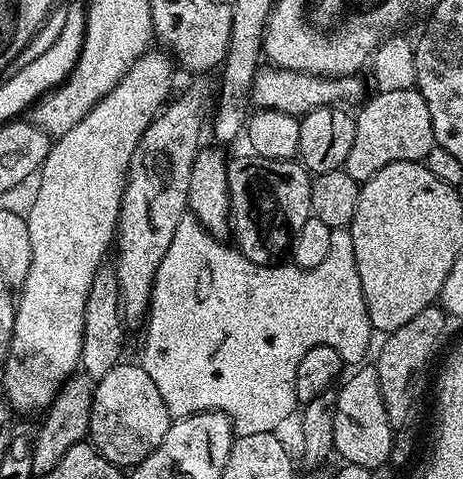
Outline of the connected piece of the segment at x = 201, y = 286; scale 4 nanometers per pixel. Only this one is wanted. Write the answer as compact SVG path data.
M186 213L180 220L180 224L176 224L176 232L172 235L172 244L168 244L168 252L164 252L164 260L160 260L160 268L156 272L154 277L154 283L152 284L152 292L150 293L150 308L144 319L144 325L146 325L146 339L142 342L142 358L140 358L140 364L144 368L144 372L148 372L148 376L152 376L152 381L156 384L156 388L160 392L161 398L164 399L164 404L168 408L171 419L186 418L190 414L202 414L206 410L218 410L222 414L229 416L231 422L234 424L234 432L237 436L256 436L256 432L268 432L269 434L275 433L290 418L290 413L293 412L294 406L299 405L298 397L296 396L296 368L300 368L300 360L304 360L304 355L308 352L312 352L312 348L317 346L327 346L328 348L336 348L336 352L340 352L343 363L350 364L350 362L358 362L354 364L362 364L366 358L366 353L370 350L370 334L372 335L372 327L370 325L370 317L368 316L368 308L364 304L364 288L360 288L360 272L356 272L356 252L352 249L352 236L349 229L346 228L334 228L332 229L332 248L328 252L328 256L324 259L324 264L316 264L314 270L302 270L300 267L293 264L271 264L268 266L257 266L252 260L248 260L242 253L239 252L233 245L227 244L225 241L213 238L205 228L203 228L201 222L197 217L191 213Z

